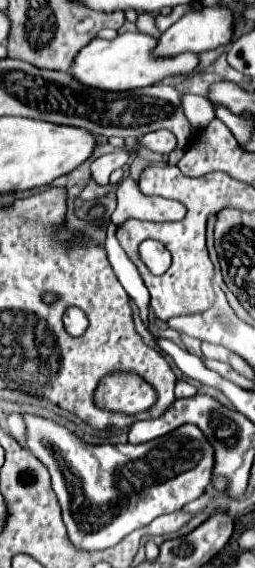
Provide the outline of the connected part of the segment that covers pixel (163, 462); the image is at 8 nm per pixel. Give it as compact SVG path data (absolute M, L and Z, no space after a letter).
M25 415L23 419L27 425L27 449L49 469L51 485L59 499L69 539L77 549L99 551L113 547L125 535L147 527L159 515L179 511L185 503L197 499L211 483L213 447L195 425L181 425L163 437L139 445L87 445L49 419L35 415Z

